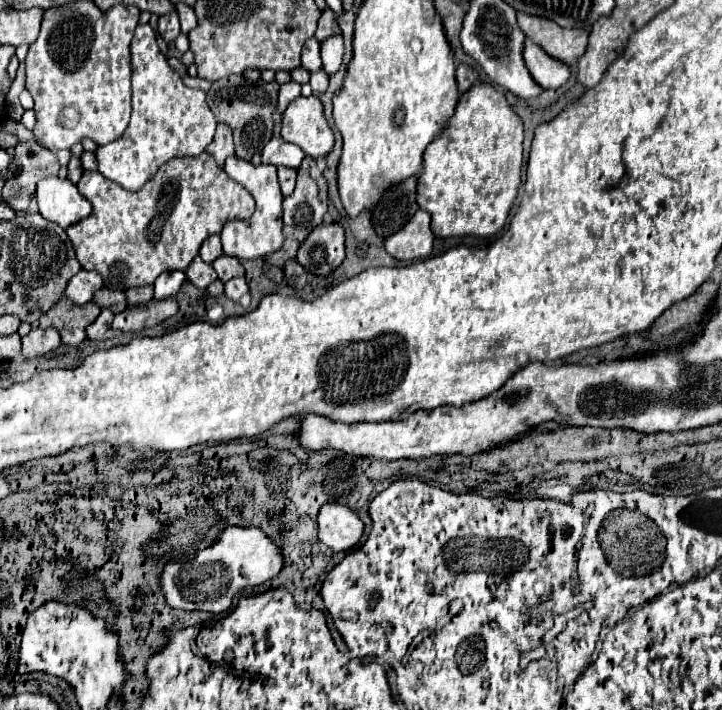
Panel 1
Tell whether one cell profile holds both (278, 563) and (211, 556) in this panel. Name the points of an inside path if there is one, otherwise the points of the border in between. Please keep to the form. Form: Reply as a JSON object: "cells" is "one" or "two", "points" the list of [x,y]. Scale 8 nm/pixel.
{"cells":"one","points":[[269,556]]}

